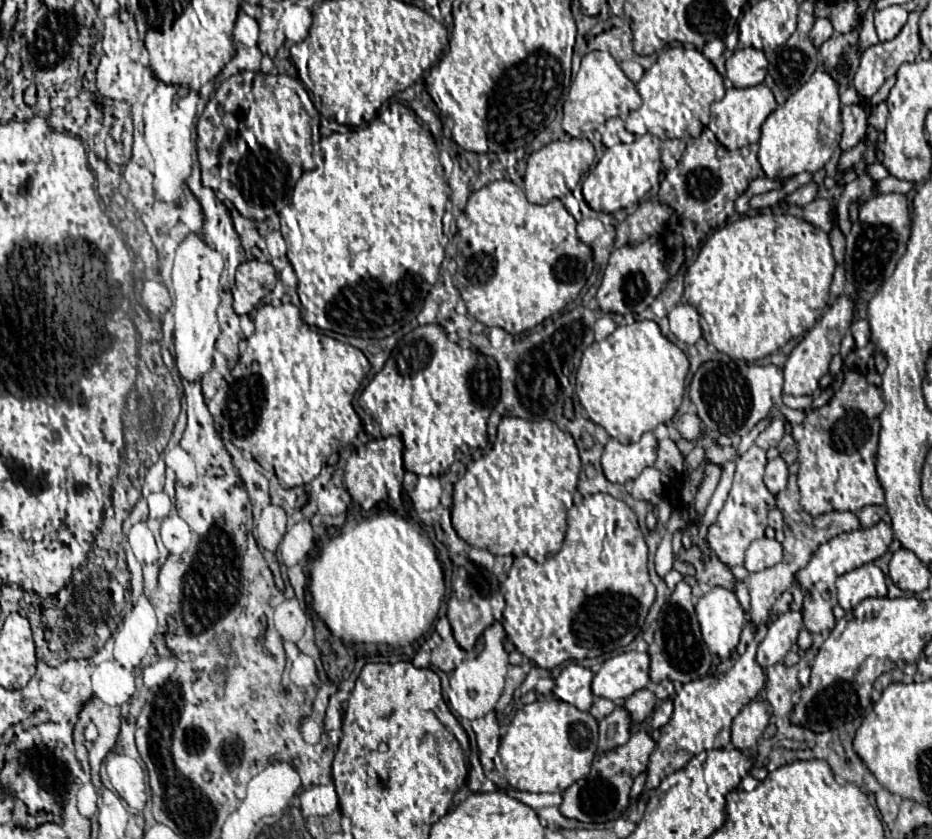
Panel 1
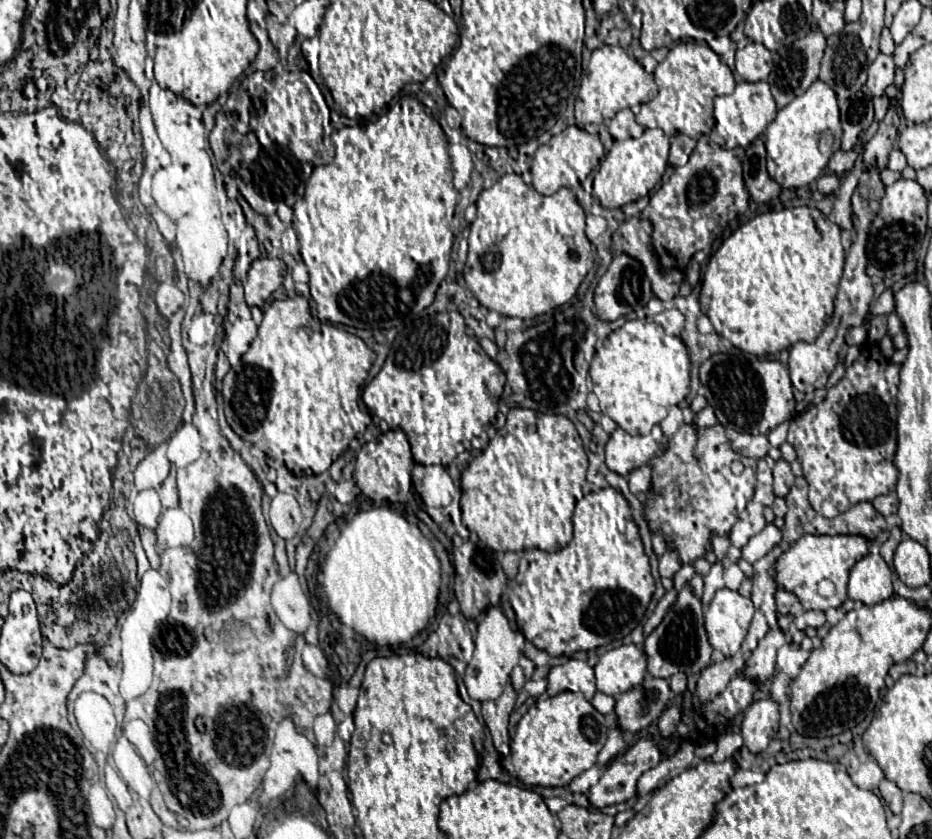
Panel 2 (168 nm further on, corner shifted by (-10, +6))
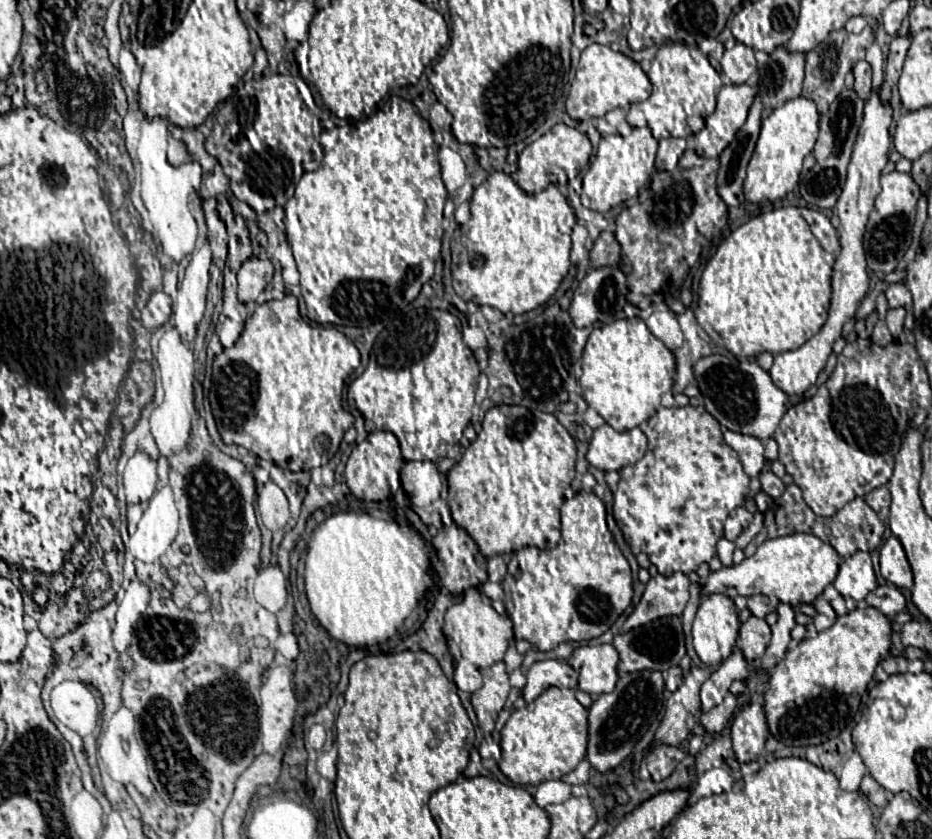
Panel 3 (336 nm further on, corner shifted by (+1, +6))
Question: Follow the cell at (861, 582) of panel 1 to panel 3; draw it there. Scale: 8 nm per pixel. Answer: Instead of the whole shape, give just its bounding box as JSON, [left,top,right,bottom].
[833,553,877,601]

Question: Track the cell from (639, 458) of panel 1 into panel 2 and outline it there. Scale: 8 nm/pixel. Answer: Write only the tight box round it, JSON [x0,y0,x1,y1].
[606,423,664,475]

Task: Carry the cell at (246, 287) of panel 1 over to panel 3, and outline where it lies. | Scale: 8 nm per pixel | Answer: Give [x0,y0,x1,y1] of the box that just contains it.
[237,257,273,303]

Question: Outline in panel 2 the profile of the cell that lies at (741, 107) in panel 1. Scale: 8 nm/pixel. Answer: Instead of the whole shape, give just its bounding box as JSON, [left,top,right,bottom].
[714,81,776,149]

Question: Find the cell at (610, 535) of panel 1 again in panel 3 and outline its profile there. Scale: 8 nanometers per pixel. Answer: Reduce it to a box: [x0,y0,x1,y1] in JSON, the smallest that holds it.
[503,493,633,651]

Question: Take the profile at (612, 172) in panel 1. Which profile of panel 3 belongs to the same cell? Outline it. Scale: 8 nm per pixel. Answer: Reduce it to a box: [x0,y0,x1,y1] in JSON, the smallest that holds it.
[583,129,657,213]

